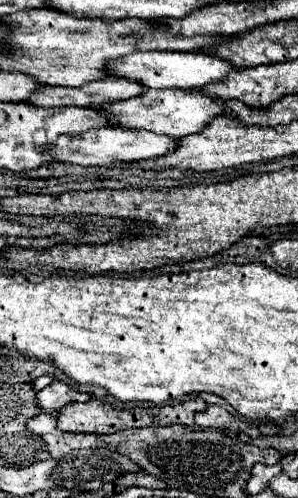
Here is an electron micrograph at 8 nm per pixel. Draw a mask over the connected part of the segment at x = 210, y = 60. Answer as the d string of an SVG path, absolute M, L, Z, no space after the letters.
M135 51L135 55L127 55L127 59L119 59L119 63L115 63L115 75L113 77L125 77L125 79L135 79L137 83L145 83L145 87L155 87L155 89L195 89L195 87L203 87L211 81L219 81L223 79L229 71L233 71L237 67L233 67L231 63L227 63L225 59L217 59L205 53L171 53L171 51Z

